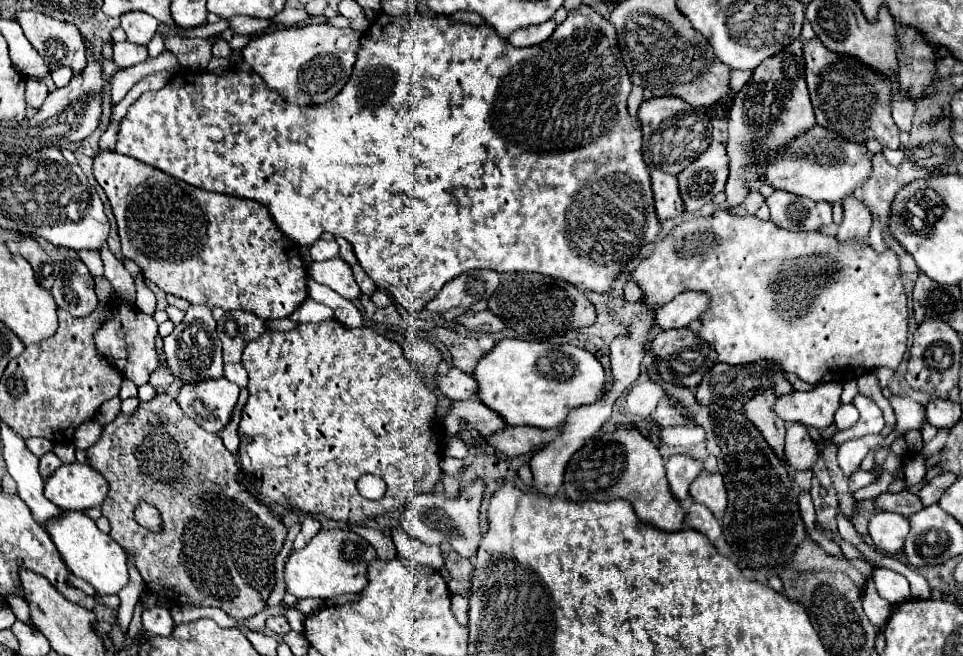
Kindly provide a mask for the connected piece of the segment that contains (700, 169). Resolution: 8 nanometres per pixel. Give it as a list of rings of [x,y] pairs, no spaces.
[[[712,142],[708,150],[696,158],[688,168],[678,174],[680,194],[686,210],[698,212],[704,204],[710,204],[712,198],[724,190],[728,178],[728,156],[726,146]]]

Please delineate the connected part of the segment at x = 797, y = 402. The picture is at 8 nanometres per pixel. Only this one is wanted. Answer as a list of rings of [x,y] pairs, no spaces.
[[[840,382],[818,384],[812,392],[794,390],[788,396],[780,396],[776,402],[776,414],[788,424],[802,422],[818,430],[832,424],[834,412],[840,408]]]

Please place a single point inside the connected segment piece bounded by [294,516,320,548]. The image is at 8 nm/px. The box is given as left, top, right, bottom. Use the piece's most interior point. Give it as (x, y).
(310, 526)

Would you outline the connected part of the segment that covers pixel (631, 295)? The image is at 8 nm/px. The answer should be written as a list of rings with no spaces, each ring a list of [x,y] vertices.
[[[630,280],[624,288],[624,300],[626,302],[640,302],[640,298],[642,298],[642,288]]]

